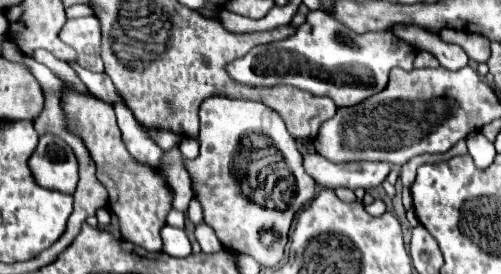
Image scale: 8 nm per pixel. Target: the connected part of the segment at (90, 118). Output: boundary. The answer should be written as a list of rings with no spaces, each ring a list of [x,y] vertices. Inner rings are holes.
[[[64,84],[62,108],[68,118],[68,128],[84,142],[90,158],[96,164],[96,176],[108,190],[108,210],[116,216],[122,238],[154,252],[162,250],[160,230],[166,224],[166,216],[172,210],[174,198],[172,188],[168,186],[164,176],[156,168],[142,164],[128,154],[112,104],[102,102],[92,94],[80,94]]]

